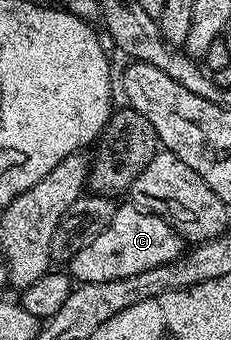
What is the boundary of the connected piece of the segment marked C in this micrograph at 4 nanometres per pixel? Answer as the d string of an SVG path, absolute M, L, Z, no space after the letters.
M132 202L119 203L112 214L112 222L80 254L76 254L68 261L68 272L78 284L87 284L88 282L112 282L116 278L128 278L140 274L144 270L152 270L156 266L164 266L178 259L184 251L184 237L178 233L175 228L162 220L159 216L152 215L151 212L143 212Z

